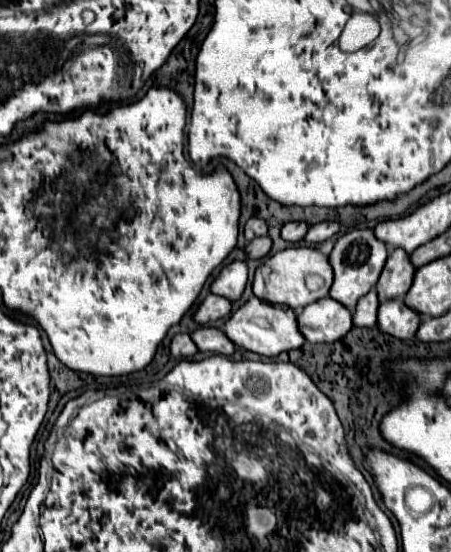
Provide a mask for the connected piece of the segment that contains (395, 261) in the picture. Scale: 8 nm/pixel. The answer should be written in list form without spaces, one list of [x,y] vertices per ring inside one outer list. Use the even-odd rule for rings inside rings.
[[[392,250],[388,254],[384,270],[374,286],[378,292],[378,300],[386,302],[386,300],[404,298],[412,286],[414,272],[416,270],[410,264],[410,256],[404,250]]]

